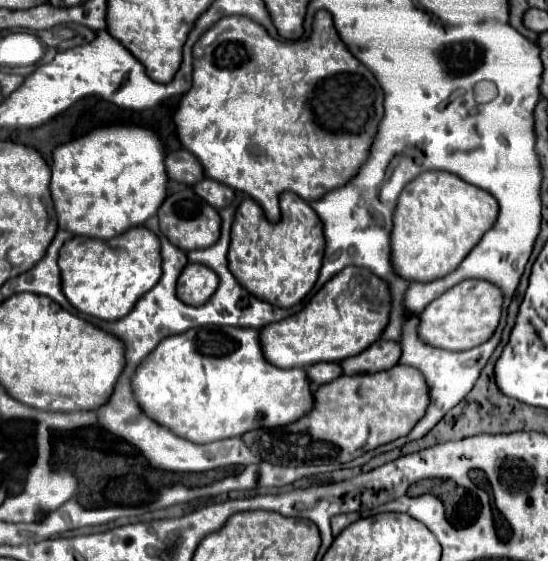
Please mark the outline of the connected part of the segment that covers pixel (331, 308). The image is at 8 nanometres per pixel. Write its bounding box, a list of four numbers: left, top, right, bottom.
[258,266,390,368]

